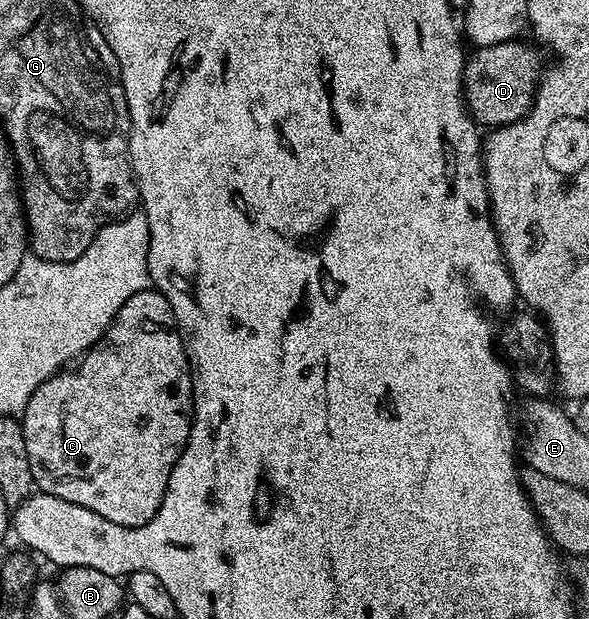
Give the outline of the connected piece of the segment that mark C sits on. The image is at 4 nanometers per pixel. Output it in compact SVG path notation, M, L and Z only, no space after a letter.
M147 289L128 297L128 301L124 301L120 313L116 313L105 335L77 360L73 369L63 369L48 381L44 381L44 385L40 385L36 393L32 393L28 405L21 413L20 422L24 429L24 445L28 445L28 465L32 465L35 488L43 495L72 501L72 505L84 505L84 509L92 509L92 513L100 513L100 517L105 517L116 525L139 527L152 521L152 517L156 517L164 501L164 493L168 489L168 477L180 453L186 448L186 442L190 436L190 414L193 406L194 386L190 380L190 363L186 359L186 350L182 344L182 338L178 336L174 314L168 301L156 289Z

